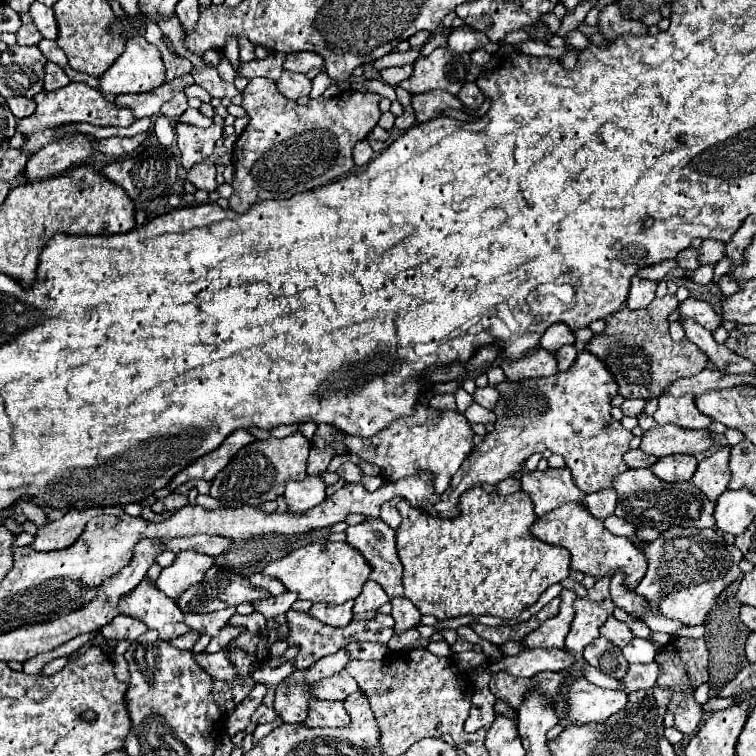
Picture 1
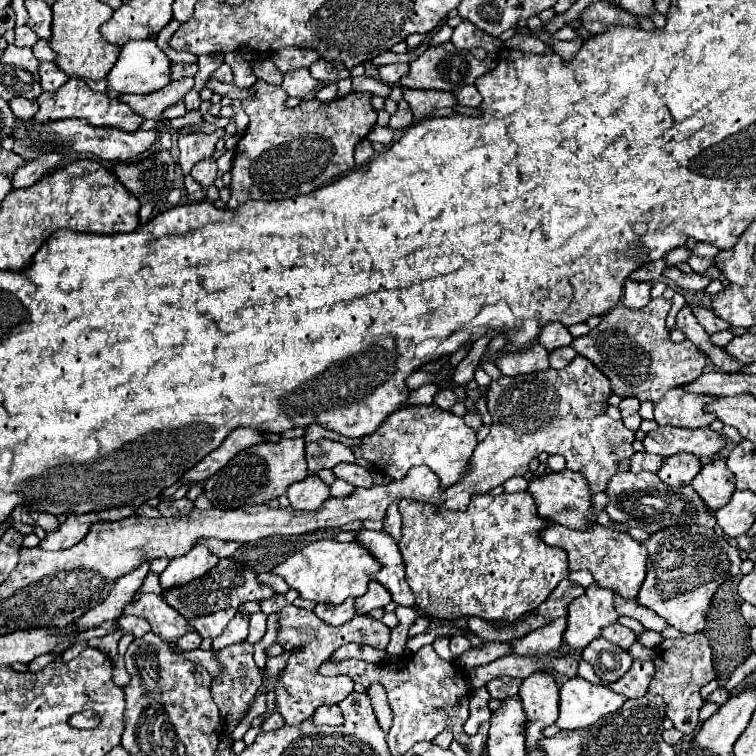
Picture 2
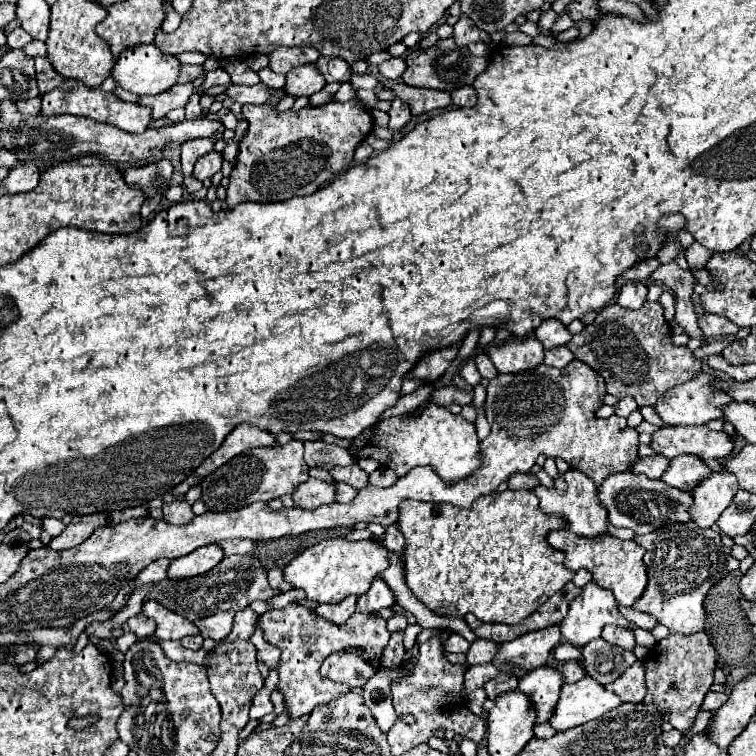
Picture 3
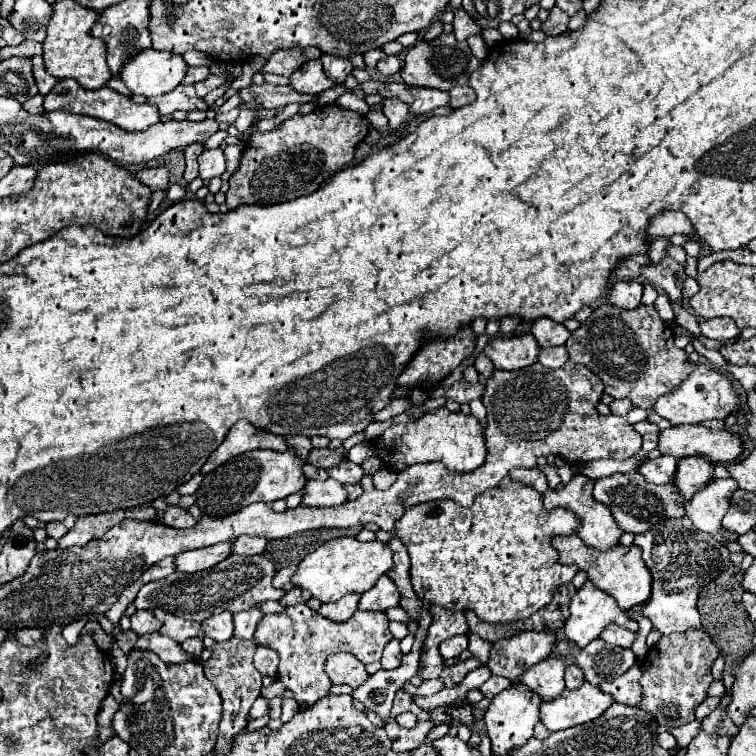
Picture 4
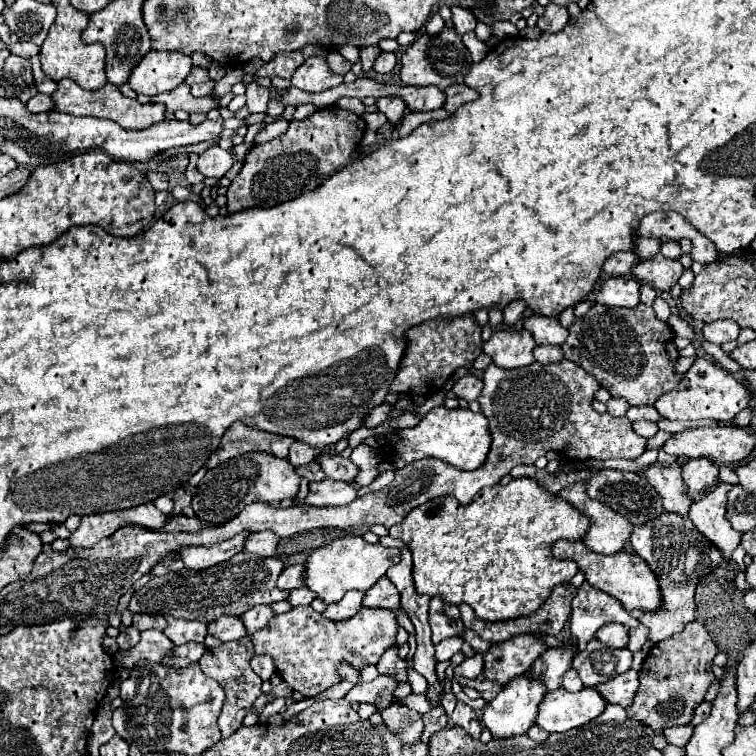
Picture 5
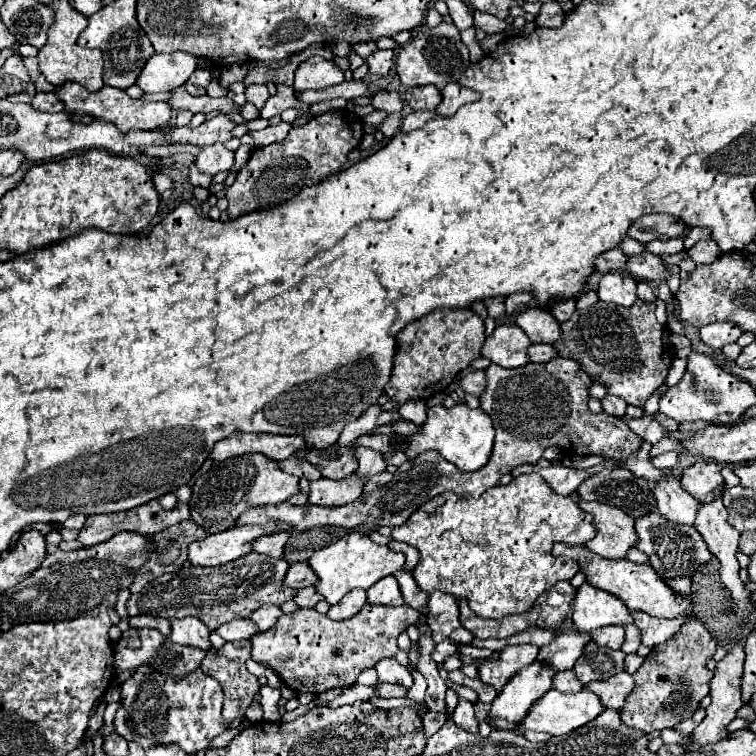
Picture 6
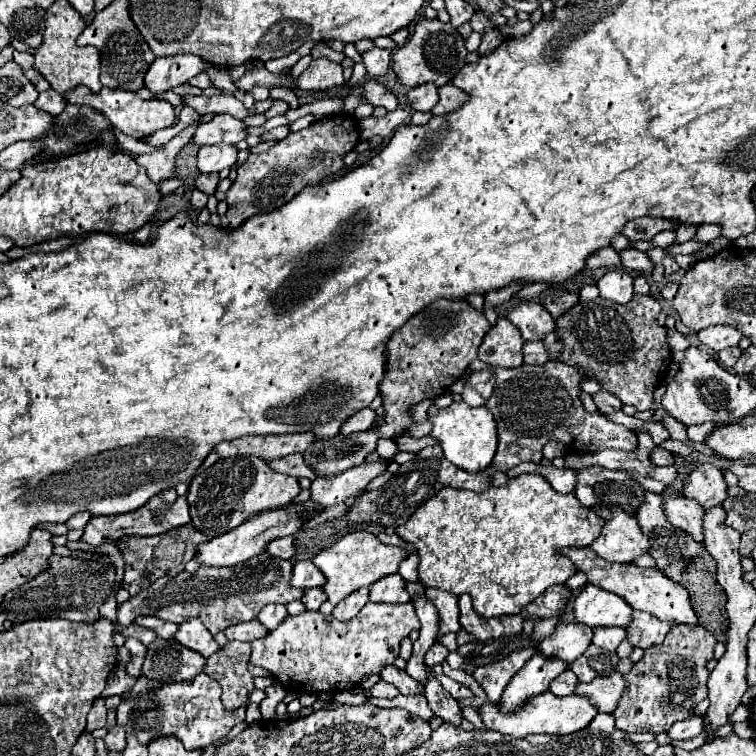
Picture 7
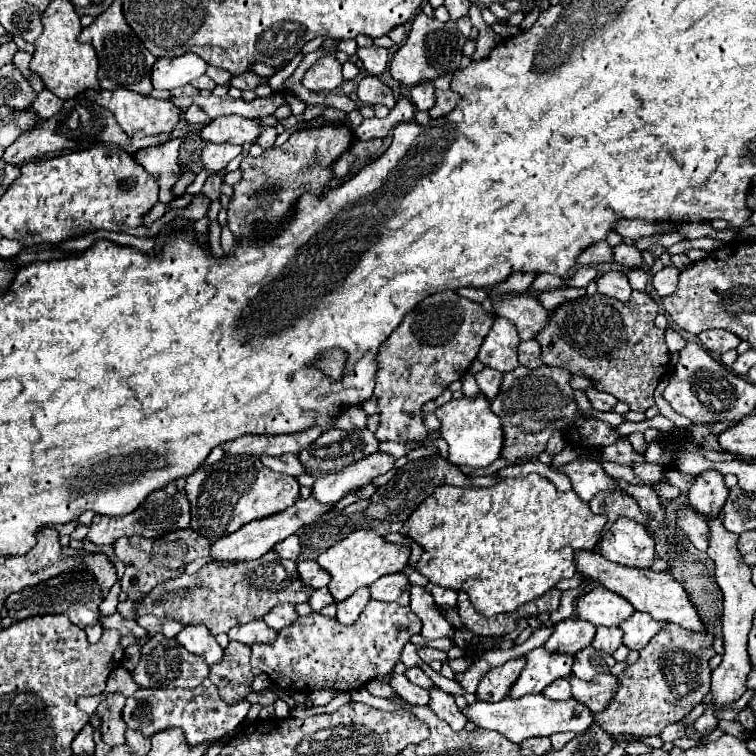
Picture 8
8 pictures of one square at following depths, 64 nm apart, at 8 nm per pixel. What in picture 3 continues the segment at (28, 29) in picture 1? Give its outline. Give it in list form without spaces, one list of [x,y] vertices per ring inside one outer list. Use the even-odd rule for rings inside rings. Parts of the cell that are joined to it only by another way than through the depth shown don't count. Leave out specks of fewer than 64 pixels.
[[[14,28],[10,34],[8,34],[8,48],[24,48],[28,42],[32,42],[34,38],[30,34],[26,34],[24,28]]]

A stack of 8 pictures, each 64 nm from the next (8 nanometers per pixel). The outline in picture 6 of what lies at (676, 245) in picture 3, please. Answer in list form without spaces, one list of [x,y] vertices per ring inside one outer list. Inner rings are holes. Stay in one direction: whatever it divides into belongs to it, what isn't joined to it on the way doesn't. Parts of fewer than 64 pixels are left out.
[[[624,238],[622,240],[622,244],[620,244],[620,248],[628,254],[628,256],[640,256],[640,254],[644,254],[646,252],[646,244],[644,242],[638,242],[638,240],[634,240],[634,238]]]

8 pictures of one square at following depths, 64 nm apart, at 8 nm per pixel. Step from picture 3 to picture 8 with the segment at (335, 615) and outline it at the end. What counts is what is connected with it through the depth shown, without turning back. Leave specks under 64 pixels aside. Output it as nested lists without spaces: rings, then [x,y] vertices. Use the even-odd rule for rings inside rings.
[[[358,588],[350,598],[338,602],[336,620],[340,624],[352,624],[358,618],[358,614],[364,610],[368,600],[370,600],[370,590],[368,588]]]

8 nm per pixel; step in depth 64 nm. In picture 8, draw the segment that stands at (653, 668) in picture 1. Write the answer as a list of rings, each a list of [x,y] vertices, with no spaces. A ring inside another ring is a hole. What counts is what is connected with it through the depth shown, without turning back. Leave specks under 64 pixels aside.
[[[602,674],[592,682],[572,678],[570,684],[572,684],[572,696],[578,702],[586,704],[592,712],[602,712],[610,704],[614,688],[618,688],[618,678],[612,674]]]

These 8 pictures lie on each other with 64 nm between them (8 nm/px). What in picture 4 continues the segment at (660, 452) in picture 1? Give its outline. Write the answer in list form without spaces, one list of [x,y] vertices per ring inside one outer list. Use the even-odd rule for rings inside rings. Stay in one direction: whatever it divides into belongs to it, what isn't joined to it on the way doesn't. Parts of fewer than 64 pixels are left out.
[[[672,426],[658,434],[658,450],[662,454],[674,456],[676,460],[684,456],[702,456],[708,462],[728,464],[742,452],[742,440],[728,430],[712,430],[706,426]]]

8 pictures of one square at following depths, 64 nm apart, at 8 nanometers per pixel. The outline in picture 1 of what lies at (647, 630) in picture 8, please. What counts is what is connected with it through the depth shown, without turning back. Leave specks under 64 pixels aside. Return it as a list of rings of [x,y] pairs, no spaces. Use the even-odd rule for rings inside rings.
[[[674,526],[666,530],[664,536],[646,544],[646,560],[648,570],[636,586],[636,592],[656,602],[662,616],[680,620],[686,626],[696,626],[704,624],[708,610],[716,604],[722,590],[740,576],[738,562],[742,560],[742,552],[728,544],[720,530]]]

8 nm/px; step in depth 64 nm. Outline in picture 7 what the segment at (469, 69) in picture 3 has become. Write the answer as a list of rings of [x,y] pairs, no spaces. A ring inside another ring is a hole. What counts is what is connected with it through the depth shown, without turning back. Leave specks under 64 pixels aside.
[[[420,18],[410,40],[402,48],[398,48],[396,54],[392,56],[392,70],[396,72],[396,76],[404,86],[414,88],[414,86],[432,82],[440,88],[454,80],[454,76],[466,64],[466,56],[468,56],[468,50],[464,46],[464,38],[450,22],[444,24],[440,20]]]

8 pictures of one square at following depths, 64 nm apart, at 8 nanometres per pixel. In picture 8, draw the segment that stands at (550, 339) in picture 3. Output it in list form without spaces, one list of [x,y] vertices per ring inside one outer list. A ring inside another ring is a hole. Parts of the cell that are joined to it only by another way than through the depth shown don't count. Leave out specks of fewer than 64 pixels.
[[[520,294],[500,300],[494,304],[494,312],[496,316],[508,318],[510,322],[516,324],[520,340],[536,338],[540,328],[546,328],[550,318],[548,310],[532,294]]]

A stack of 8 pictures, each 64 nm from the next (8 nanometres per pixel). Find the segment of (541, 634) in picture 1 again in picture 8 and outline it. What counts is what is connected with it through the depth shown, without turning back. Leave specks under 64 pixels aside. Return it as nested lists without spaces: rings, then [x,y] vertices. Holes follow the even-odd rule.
[[[518,656],[514,660],[508,660],[504,666],[498,666],[498,668],[492,668],[490,672],[486,672],[478,684],[476,696],[486,702],[498,702],[498,700],[506,698],[510,686],[520,676],[524,662],[526,662],[526,656]]]

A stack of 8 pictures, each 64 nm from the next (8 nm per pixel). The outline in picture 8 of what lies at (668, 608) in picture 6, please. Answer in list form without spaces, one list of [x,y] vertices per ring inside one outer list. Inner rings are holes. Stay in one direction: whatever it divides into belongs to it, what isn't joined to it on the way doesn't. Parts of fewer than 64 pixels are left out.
[[[578,550],[578,552],[574,552],[574,556],[576,556],[574,562],[576,562],[578,574],[582,574],[582,576],[590,578],[592,582],[604,586],[606,590],[620,594],[636,610],[652,614],[654,620],[674,622],[674,624],[680,624],[682,628],[690,628],[690,630],[696,630],[696,632],[704,630],[704,626],[702,626],[702,622],[696,614],[696,608],[692,606],[686,590],[680,586],[678,580],[674,580],[674,576],[670,572],[654,572],[650,568],[626,568],[622,564],[608,562],[596,550]]]

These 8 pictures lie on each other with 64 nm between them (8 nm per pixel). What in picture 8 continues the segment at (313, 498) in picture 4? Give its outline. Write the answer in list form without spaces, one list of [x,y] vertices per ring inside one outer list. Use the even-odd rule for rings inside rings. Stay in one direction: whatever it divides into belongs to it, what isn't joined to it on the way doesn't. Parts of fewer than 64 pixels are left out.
[[[370,454],[342,472],[320,476],[314,482],[312,496],[322,504],[338,504],[346,494],[370,484],[376,476],[386,474],[394,466],[394,458],[388,454]]]

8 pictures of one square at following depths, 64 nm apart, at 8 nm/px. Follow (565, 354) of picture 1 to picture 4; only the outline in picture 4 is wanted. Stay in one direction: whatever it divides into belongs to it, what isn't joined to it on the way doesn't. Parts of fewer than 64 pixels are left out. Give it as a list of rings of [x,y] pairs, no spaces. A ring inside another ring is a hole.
[[[554,346],[554,348],[542,348],[538,362],[546,368],[562,368],[570,360],[568,352],[564,346]]]

